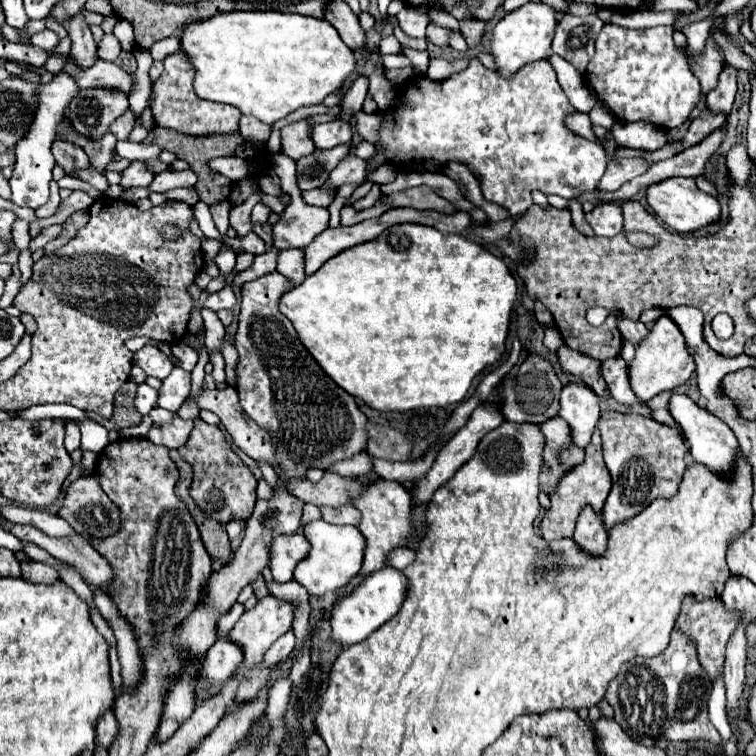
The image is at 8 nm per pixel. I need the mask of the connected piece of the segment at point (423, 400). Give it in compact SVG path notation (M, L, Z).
M397 224L385 230L377 240L363 242L347 248L335 258L327 260L315 274L307 276L297 288L289 290L279 304L279 310L295 324L295 330L319 366L351 396L361 398L365 404L379 411L414 411L420 408L444 407L465 400L471 382L485 370L499 362L505 352L505 340L509 334L511 314L517 300L517 282L501 258L487 252L481 244L463 238L459 234L441 234L439 230L423 224Z

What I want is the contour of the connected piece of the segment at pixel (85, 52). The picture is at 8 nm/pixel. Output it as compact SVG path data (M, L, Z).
M83 10L71 16L69 20L65 20L61 26L67 30L73 42L71 56L75 58L75 62L79 62L79 66L93 66L97 60L97 44L93 40L93 32L89 24L85 22Z

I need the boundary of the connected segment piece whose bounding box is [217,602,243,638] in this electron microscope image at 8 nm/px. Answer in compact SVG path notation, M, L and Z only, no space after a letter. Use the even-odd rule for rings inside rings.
M235 602L229 612L221 614L221 618L217 622L217 638L229 638L229 632L233 630L233 626L241 618L241 614L243 614L243 604L239 604L239 602Z

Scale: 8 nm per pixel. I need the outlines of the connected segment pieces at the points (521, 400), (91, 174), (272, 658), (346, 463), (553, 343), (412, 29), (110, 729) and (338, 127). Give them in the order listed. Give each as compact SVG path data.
M529 352L527 360L521 364L517 376L513 380L505 380L503 386L503 414L509 422L531 422L531 424L541 424L559 412L559 394L561 394L561 382L551 368L551 364Z
M91 168L91 170L83 170L83 174L77 174L77 178L87 180L87 182L89 182L95 190L99 190L101 194L105 194L107 188L109 188L109 182L107 182L105 174L99 172L99 170L95 170L95 168Z
M291 629L287 634L283 634L283 636L267 650L267 654L263 656L261 666L267 666L267 668L275 666L275 662L287 658L287 654L293 650L293 646L295 646L295 635L293 629Z
M361 452L357 456L341 460L330 466L326 471L335 472L341 476L360 476L373 470L373 456Z
M543 328L543 330L545 330L545 338L543 338L545 348L547 348L549 352L555 352L555 350L563 344L559 330L557 330L557 328Z
M403 8L397 14L401 30L411 38L425 38L425 24L429 22L429 16L417 14L413 8Z
M107 712L99 720L99 724L97 724L97 742L99 742L99 746L101 748L107 748L111 744L111 740L113 740L115 734L117 734L117 722L115 722L113 714Z
M337 118L325 124L317 124L311 132L311 140L315 142L317 148L327 150L327 148L335 148L339 144L347 144L353 136L353 128L349 122Z

